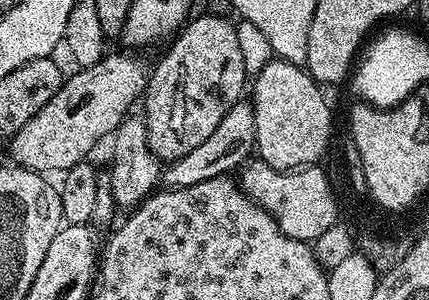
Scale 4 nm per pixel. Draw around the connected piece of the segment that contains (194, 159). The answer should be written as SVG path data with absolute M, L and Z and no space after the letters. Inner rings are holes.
M240 99L233 107L229 107L225 119L217 123L217 131L213 131L213 135L209 135L209 139L205 139L201 147L193 147L189 155L170 162L162 170L162 184L167 187L185 188L223 174L230 174L233 171L230 169L238 170L244 164L239 160L239 153L246 153L251 157L254 144L255 107L250 100Z

